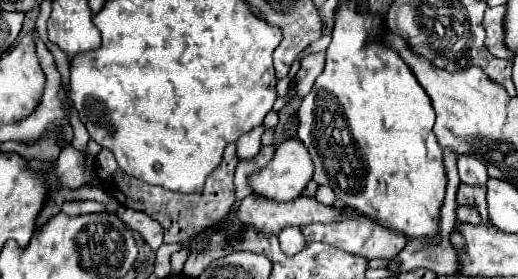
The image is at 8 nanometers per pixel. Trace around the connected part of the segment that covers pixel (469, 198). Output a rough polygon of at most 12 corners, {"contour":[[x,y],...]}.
{"contour":[[461,184],[457,204],[477,208],[483,224],[487,216],[485,186]]}

